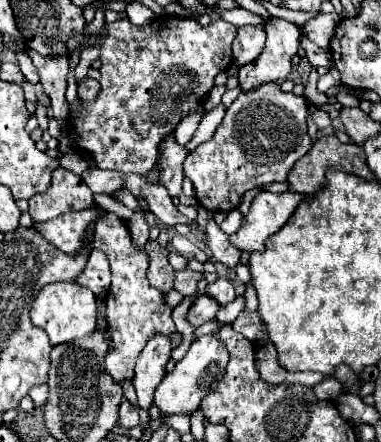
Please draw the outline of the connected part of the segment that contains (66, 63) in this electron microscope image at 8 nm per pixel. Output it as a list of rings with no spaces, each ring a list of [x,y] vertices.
[[[26,50],[32,64],[40,74],[40,82],[46,94],[52,98],[52,112],[54,118],[66,120],[70,114],[70,106],[66,101],[66,88],[68,88],[68,74],[70,74],[70,56],[40,56],[32,50]]]

